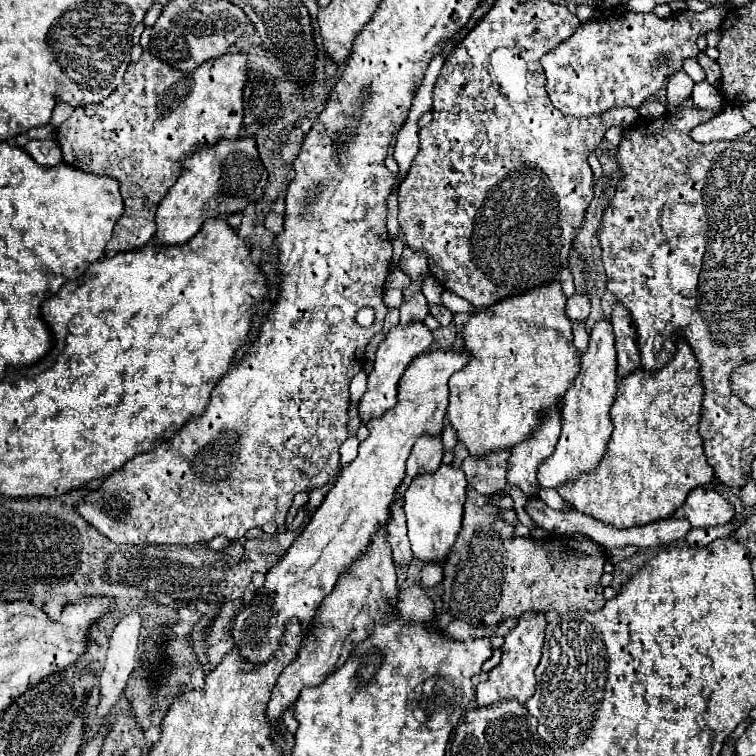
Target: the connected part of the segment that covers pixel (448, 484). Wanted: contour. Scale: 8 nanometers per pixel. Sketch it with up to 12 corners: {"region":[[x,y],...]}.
{"region":[[440,465],[404,493],[414,557],[444,563],[462,529],[466,477]]}

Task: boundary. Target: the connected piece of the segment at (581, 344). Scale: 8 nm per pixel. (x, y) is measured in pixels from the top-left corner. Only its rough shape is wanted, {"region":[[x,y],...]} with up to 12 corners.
{"region":[[584,323],[572,325],[574,345],[580,353],[588,351],[590,335]]}

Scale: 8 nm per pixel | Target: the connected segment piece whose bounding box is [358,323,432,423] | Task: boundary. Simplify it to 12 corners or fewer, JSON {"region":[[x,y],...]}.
{"region":[[424,323],[396,325],[380,343],[358,417],[398,399],[408,363],[432,343]]}

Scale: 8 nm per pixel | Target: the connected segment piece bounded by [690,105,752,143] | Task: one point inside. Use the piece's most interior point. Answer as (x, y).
(729, 124)

